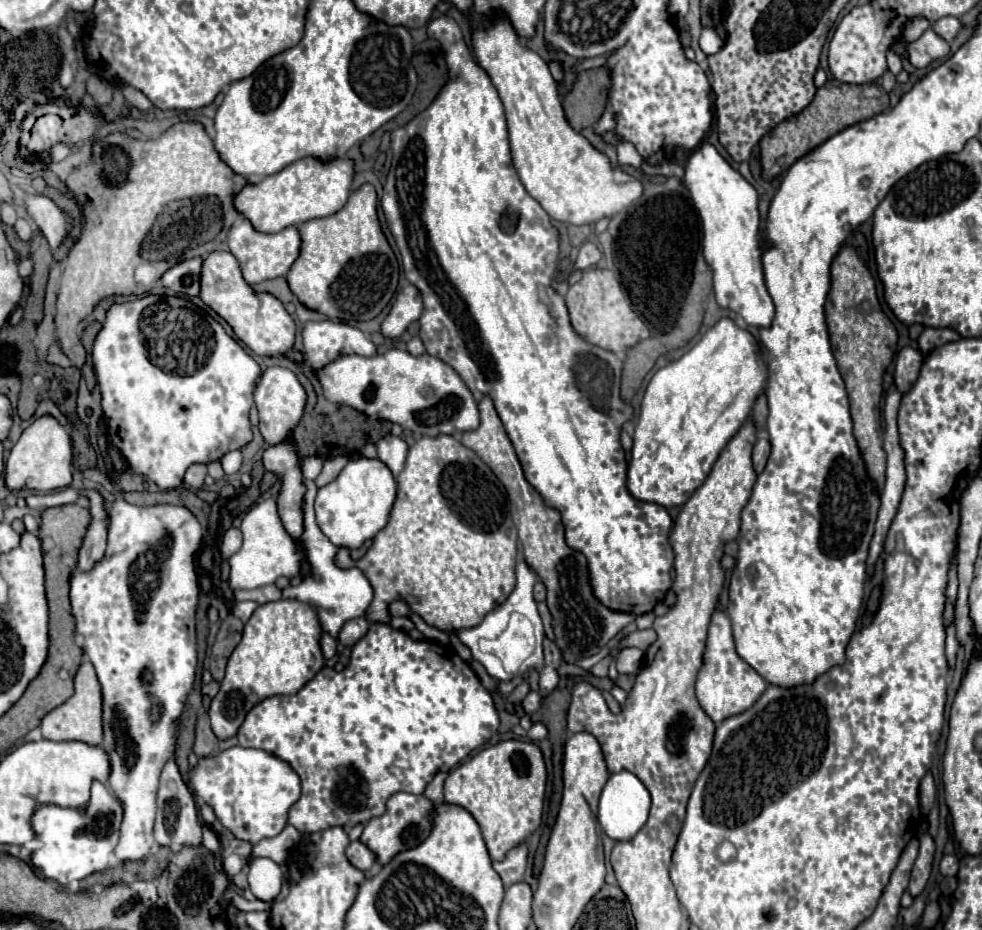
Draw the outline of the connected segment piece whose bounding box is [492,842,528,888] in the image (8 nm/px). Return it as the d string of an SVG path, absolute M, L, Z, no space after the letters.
M522 842L516 848L512 848L502 862L492 862L494 870L500 874L504 886L508 888L514 882L520 882L526 870L526 858L528 858L528 846Z

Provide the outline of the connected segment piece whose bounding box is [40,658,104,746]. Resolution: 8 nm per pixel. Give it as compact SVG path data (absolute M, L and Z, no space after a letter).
M88 658L78 668L78 674L74 678L76 690L74 694L58 708L48 712L42 718L40 730L46 740L82 740L88 744L102 744L104 732L102 732L102 688L96 678L96 670Z

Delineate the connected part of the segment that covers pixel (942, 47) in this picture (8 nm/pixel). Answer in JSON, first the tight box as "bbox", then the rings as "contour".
{"bbox":[906,30,950,68],"contour":[[[926,30],[918,40],[908,42],[906,50],[908,50],[908,60],[912,66],[926,68],[932,60],[946,56],[950,52],[950,46],[934,30]]]}

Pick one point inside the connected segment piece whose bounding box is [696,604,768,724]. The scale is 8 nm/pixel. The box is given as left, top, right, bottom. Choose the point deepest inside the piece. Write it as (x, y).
(726, 685)

